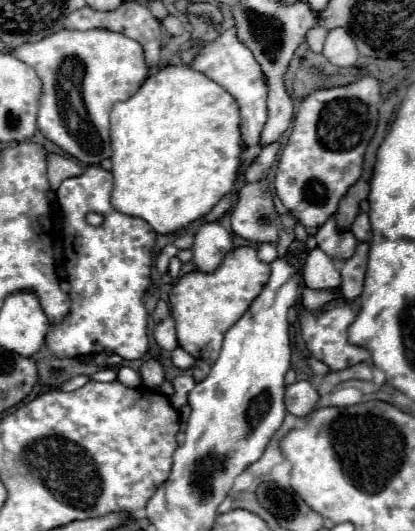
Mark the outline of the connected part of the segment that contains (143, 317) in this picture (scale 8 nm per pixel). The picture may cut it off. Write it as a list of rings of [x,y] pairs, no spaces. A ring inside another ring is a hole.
[[[90,165],[80,177],[72,177],[60,185],[56,191],[60,209],[64,213],[64,245],[66,245],[66,273],[70,283],[72,309],[60,325],[52,325],[46,337],[48,349],[64,357],[88,357],[98,353],[116,353],[122,359],[142,359],[148,349],[148,313],[142,305],[142,297],[150,283],[152,247],[156,241],[154,229],[138,217],[122,215],[110,205],[112,193],[112,173],[104,171],[100,165]],[[86,213],[100,213],[104,217],[102,225],[92,227],[86,223]]]

